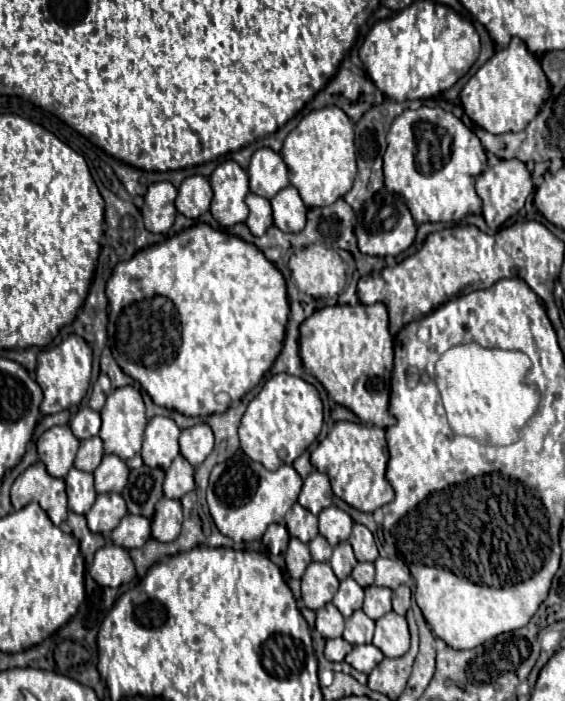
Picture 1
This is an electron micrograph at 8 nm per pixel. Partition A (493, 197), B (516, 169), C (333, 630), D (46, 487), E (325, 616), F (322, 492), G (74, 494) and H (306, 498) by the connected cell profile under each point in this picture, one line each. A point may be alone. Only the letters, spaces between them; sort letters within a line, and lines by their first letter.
A B
C E
D
F H
G

